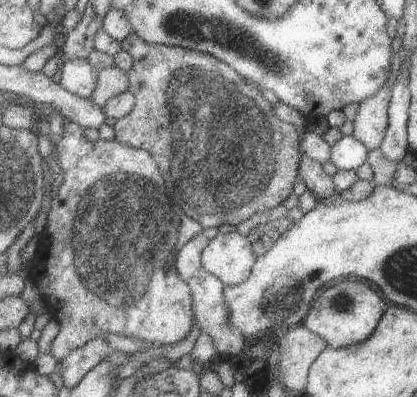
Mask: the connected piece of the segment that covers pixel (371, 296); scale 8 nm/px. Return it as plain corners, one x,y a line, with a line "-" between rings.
343,278
321,288
311,302
301,325
321,338
329,348
345,348
364,342
375,330
384,312
385,302
379,292
355,278

